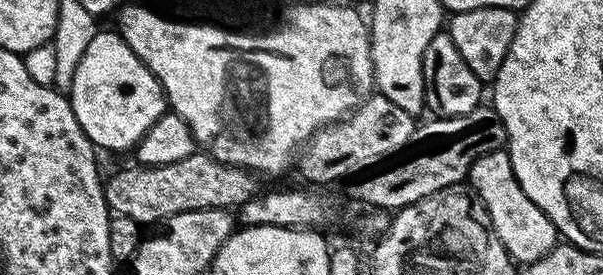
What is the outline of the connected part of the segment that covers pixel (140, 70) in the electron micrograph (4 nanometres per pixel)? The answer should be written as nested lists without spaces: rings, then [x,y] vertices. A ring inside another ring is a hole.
[[[100,29],[92,37],[88,49],[84,49],[84,57],[80,57],[80,65],[76,65],[76,73],[72,77],[72,85],[68,88],[68,98],[72,105],[72,113],[76,121],[80,121],[80,129],[90,138],[95,148],[106,151],[126,151],[135,146],[152,129],[152,125],[162,115],[167,114],[168,104],[162,86],[149,69],[132,53],[132,49],[118,34],[117,30]]]

